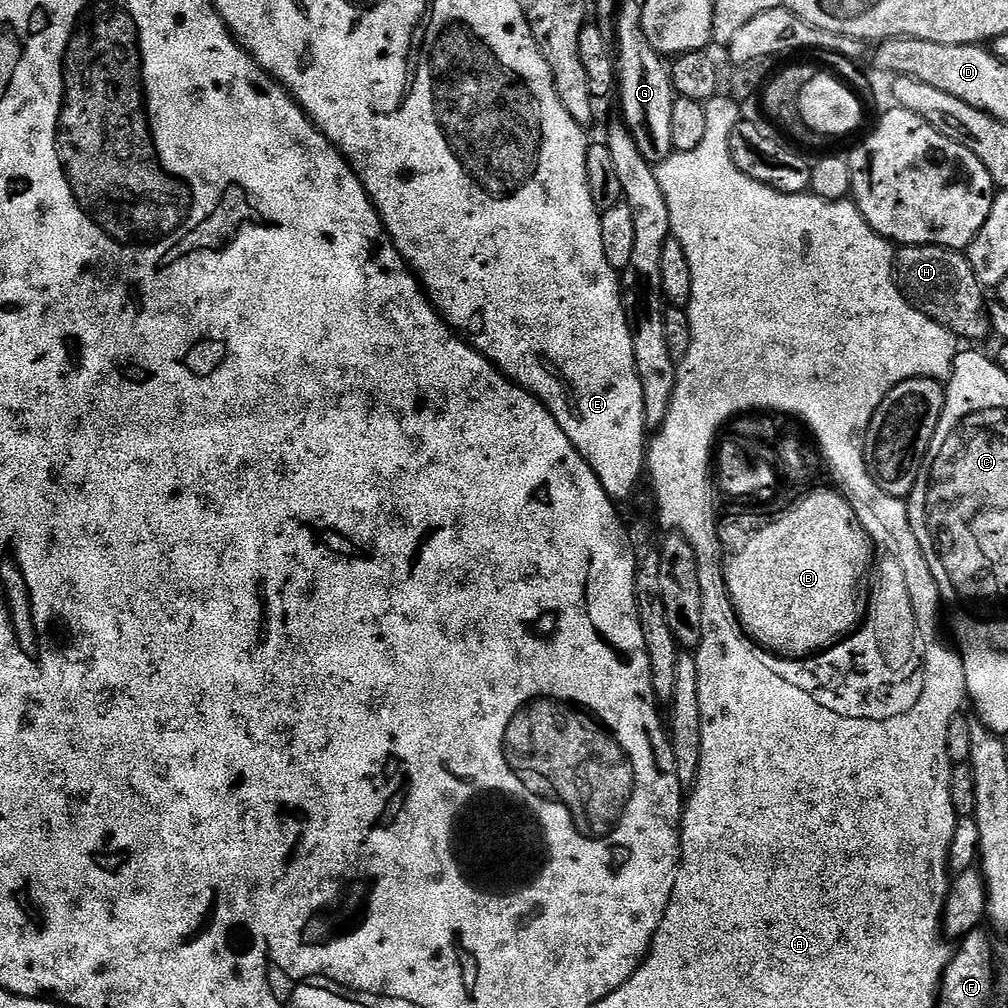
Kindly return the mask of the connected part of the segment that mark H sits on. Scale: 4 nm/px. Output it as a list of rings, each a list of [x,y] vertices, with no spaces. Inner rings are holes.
[[[910,244],[896,254],[896,278],[908,301],[922,314],[936,320],[953,336],[964,340],[984,340],[992,332],[989,305],[984,305],[986,290],[974,274],[967,255],[937,244]]]

